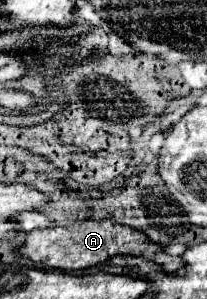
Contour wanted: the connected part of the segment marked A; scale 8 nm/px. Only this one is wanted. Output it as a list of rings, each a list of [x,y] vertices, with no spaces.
[[[89,219],[89,221],[78,221],[77,225],[69,229],[57,227],[57,229],[29,231],[25,245],[19,249],[19,255],[35,261],[41,267],[77,271],[107,263],[115,255],[143,255],[145,247],[149,247],[149,239],[145,243],[145,235],[141,231],[131,229],[129,225],[113,223],[111,219],[103,221]]]

